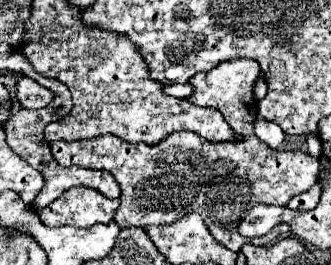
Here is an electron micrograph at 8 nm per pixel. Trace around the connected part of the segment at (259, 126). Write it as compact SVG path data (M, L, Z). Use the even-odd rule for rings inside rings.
M264 118L256 120L256 136L262 142L266 142L268 146L272 146L272 148L278 148L282 144L282 140L284 140L284 132L276 124L266 122Z

